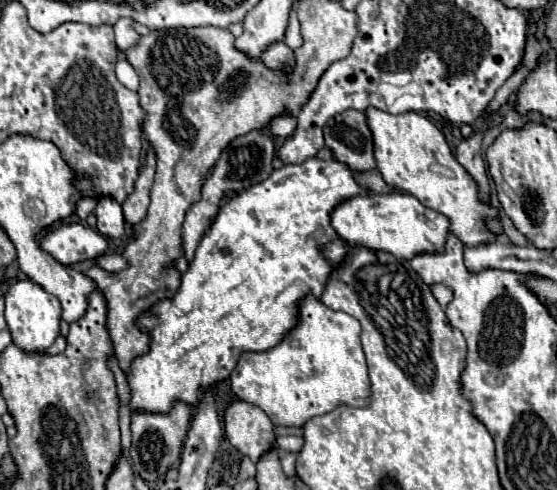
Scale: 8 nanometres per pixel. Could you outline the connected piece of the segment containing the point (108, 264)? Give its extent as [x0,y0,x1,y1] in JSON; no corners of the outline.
[99,255,127,271]

